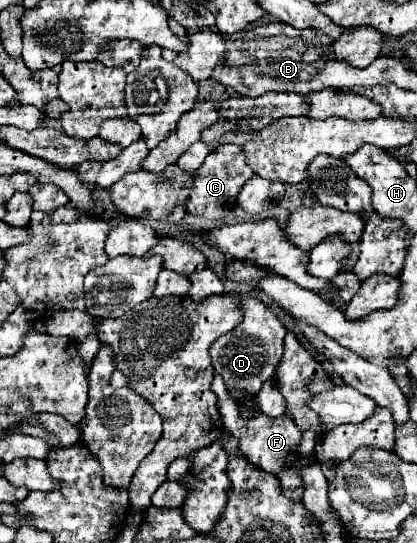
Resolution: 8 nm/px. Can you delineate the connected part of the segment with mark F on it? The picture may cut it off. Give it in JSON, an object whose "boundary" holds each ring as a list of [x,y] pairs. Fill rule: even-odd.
{"boundary":[[[219,374],[213,380],[213,392],[219,398],[219,412],[221,412],[223,424],[227,426],[225,430],[229,430],[235,438],[239,438],[241,450],[243,450],[243,454],[247,456],[249,462],[253,462],[261,470],[273,474],[273,472],[279,472],[283,466],[289,466],[289,464],[296,460],[303,432],[297,428],[297,424],[293,422],[291,416],[283,414],[283,416],[277,416],[277,418],[269,418],[267,414],[261,412],[261,414],[257,414],[255,418],[249,418],[249,420],[241,418],[237,402],[227,392],[227,386],[223,384],[223,378]]]}

